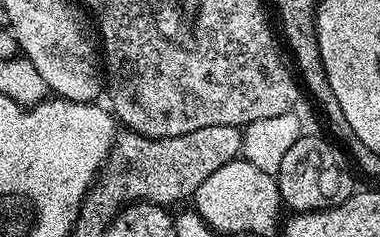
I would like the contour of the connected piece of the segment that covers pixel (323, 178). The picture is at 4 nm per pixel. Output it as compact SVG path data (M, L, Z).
M301 135L294 147L286 151L282 167L278 167L274 174L281 202L287 208L289 205L293 214L332 209L336 205L341 205L354 192L352 173L348 170L349 162L344 162L340 158L341 150L331 140L328 141L323 141L320 137Z

